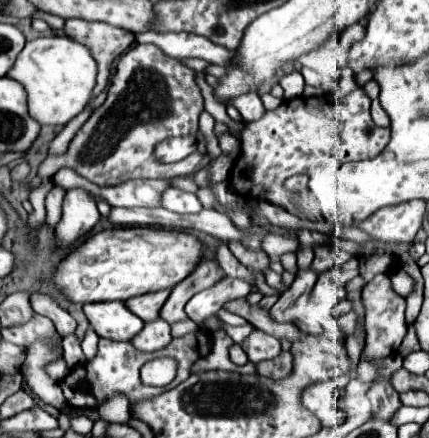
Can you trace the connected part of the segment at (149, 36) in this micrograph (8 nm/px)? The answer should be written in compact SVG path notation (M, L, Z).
M148 31L135 35L138 43L152 43L158 45L166 55L176 59L188 59L198 57L208 63L216 65L230 65L230 57L234 57L236 51L228 51L204 37L198 37L193 33L158 33Z

